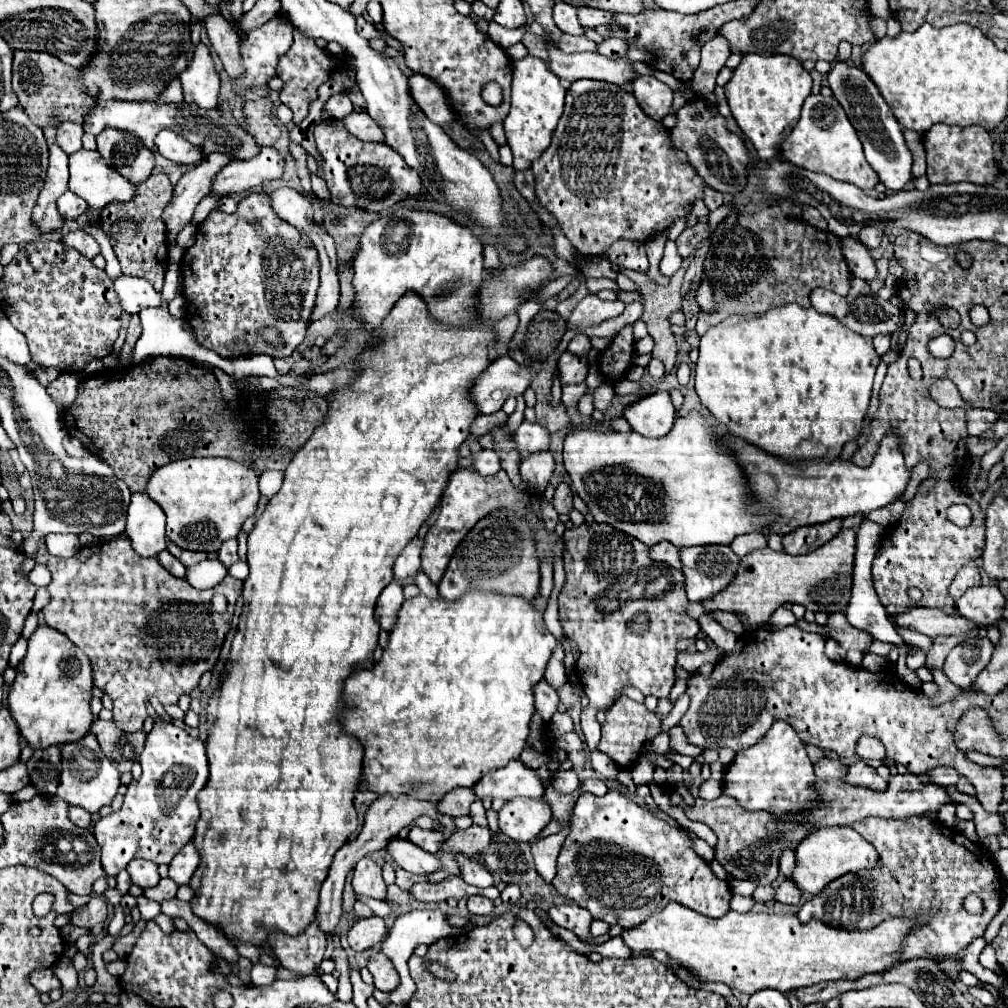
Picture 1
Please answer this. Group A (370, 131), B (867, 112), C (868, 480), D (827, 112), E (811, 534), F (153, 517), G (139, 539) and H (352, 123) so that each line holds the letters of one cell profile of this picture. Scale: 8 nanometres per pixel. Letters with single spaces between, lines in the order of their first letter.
A H
B
C
D
E
F G

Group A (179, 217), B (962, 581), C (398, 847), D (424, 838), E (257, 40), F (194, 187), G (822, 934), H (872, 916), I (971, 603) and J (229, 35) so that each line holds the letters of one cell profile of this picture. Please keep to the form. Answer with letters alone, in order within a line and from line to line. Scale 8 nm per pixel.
A F
B
C
D
E
G
H
I
J

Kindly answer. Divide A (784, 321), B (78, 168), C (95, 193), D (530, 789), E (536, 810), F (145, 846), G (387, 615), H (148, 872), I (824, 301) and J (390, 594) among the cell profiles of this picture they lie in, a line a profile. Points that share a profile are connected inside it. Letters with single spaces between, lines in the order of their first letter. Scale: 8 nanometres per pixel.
A
B C
D
E
F
G J
H
I

